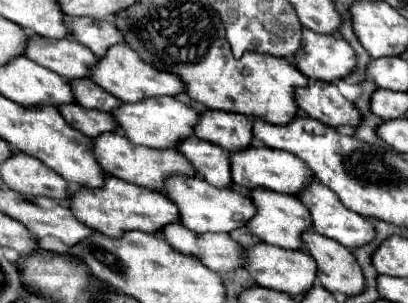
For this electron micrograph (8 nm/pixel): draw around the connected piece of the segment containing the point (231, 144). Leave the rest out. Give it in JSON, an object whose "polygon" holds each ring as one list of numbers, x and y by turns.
{"polygon":[[206,110,200,114,200,122,194,132,200,140,208,140,232,152,244,146,252,146,252,122,254,118,244,114]]}

